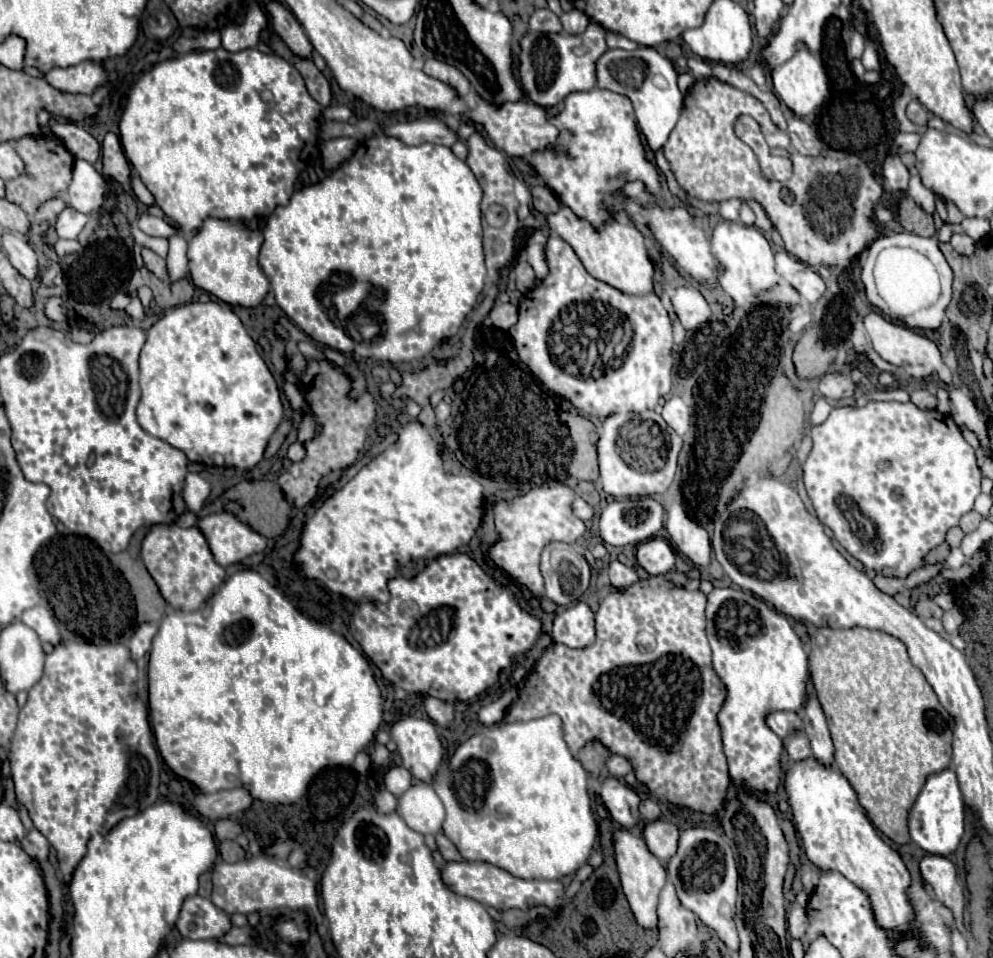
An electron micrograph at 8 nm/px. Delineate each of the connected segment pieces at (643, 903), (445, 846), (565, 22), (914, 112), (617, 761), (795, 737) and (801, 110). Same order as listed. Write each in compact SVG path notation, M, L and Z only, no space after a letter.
M619 829L615 833L615 859L619 869L619 879L625 891L625 897L629 901L629 907L637 919L637 923L645 929L659 929L657 919L657 905L659 905L659 893L667 881L665 867L661 861L647 849L645 841L637 835L633 835L629 829Z
M437 833L435 839L437 839L437 845L439 845L441 855L443 855L447 861L465 861L465 859L461 857L461 853L457 851L457 847L455 847L443 833Z
M573 9L573 11L561 15L561 25L563 25L563 31L565 33L577 35L577 33L583 33L585 31L585 27L589 25L589 17L585 13Z
M913 99L913 101L907 105L907 117L909 117L913 123L917 123L917 125L927 123L927 111L923 109L923 105L921 105L917 99Z
M611 755L611 759L607 761L607 769L609 769L609 773L613 775L613 777L625 777L627 773L635 773L635 769L633 769L633 765L631 765L631 761L627 759L627 757L623 757L623 755Z
M795 731L789 737L787 753L789 753L789 759L791 761L799 761L799 759L811 757L811 745L809 745L809 739L807 739L807 735L803 731Z
M797 43L797 51L789 61L773 67L771 77L773 77L775 93L797 117L805 117L805 115L813 113L815 109L819 109L829 95L829 83L827 83L827 73L823 69L823 65L819 59L813 57L809 47L803 43Z

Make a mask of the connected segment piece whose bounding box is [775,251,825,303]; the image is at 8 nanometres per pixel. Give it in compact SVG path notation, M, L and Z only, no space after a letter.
M787 251L775 253L775 269L777 273L791 283L809 303L815 303L825 293L825 281L819 277L819 273L809 267L807 263L793 259Z

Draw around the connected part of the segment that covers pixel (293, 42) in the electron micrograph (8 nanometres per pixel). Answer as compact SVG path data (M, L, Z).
M269 1L267 13L271 17L271 27L287 43L291 53L299 59L313 59L313 45L293 13L279 1Z

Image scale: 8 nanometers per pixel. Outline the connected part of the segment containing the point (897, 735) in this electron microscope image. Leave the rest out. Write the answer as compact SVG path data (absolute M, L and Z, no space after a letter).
M863 627L817 629L811 637L809 671L835 745L835 765L853 785L871 823L891 841L899 845L907 843L907 813L923 789L925 779L947 769L951 763L953 729L947 711L941 707L921 669L911 663L903 641L883 631Z

